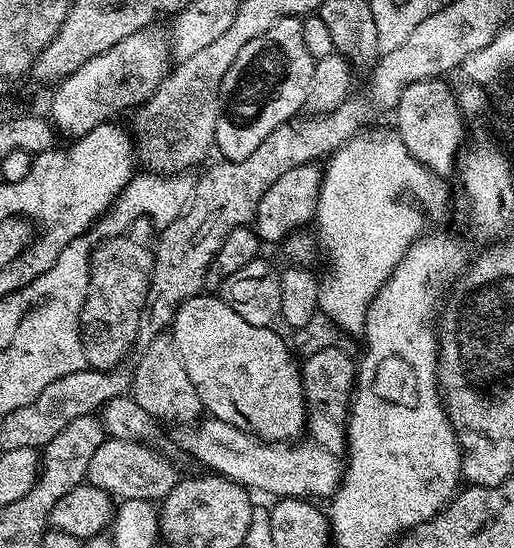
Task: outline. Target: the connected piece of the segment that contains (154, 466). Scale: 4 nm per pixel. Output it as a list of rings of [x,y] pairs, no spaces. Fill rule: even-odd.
[[[104,439],[103,446],[93,454],[93,462],[89,462],[86,483],[104,488],[113,498],[125,500],[149,500],[161,502],[173,490],[177,473],[163,454],[145,444],[132,440]]]

